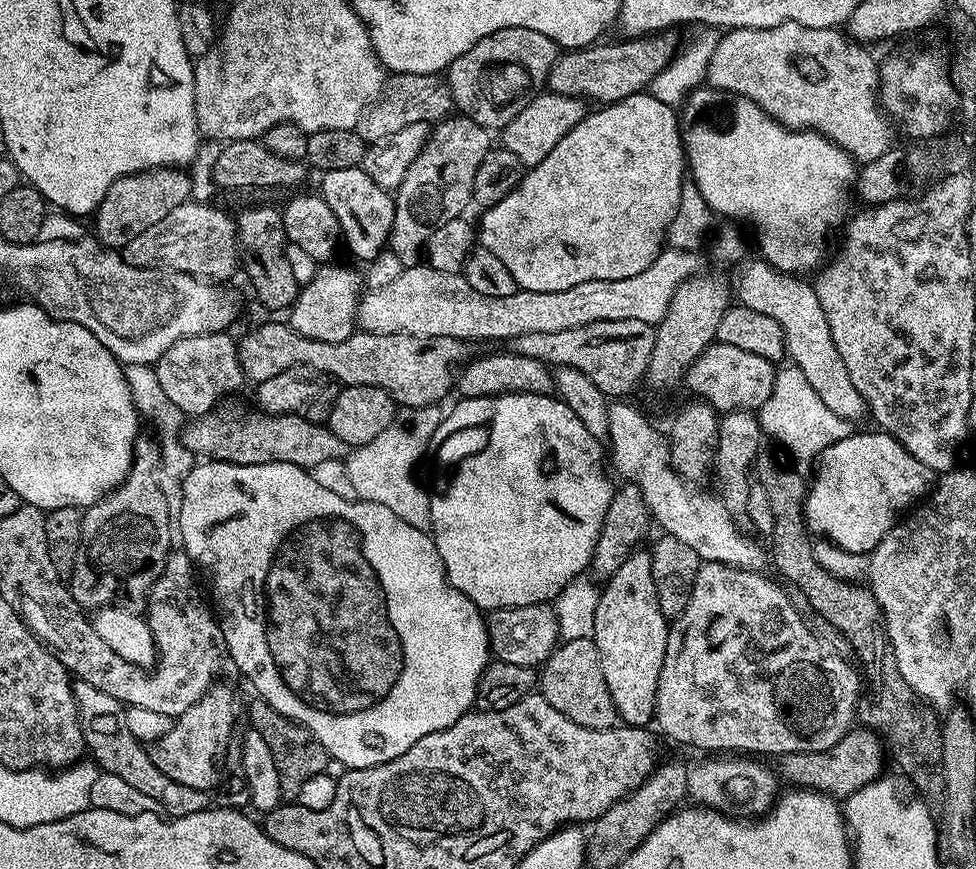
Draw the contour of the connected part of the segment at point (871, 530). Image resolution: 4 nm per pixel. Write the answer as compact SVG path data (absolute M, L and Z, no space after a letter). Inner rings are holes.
M882 430L875 431L851 433L820 453L816 464L816 478L814 482L811 481L809 492L805 496L807 529L850 553L871 553L886 533L899 523L901 516L913 507L908 500L914 504L919 503L931 493L938 480L936 472L914 458L895 438ZM920 476L928 480L924 488L920 488Z

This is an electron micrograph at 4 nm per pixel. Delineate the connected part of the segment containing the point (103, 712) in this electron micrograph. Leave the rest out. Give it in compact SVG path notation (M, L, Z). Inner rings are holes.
M76 680L72 686L74 702L78 706L78 722L82 730L82 738L87 755L94 761L100 772L115 774L122 778L134 790L146 794L153 802L158 802L160 812L165 817L185 816L186 814L198 814L202 809L209 807L209 793L202 790L194 790L194 786L182 786L182 782L174 782L167 774L162 774L154 762L150 762L150 754L147 747L141 741L130 734L125 726L128 708L118 698L110 698L98 686L90 686L90 682Z

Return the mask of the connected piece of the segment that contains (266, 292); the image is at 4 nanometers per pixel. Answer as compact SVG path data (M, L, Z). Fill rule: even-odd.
M260 204L257 208L244 208L240 213L235 213L234 221L238 260L242 265L242 272L248 275L261 306L272 312L283 313L292 307L302 285L295 280L290 262L286 262L281 209L271 208L268 204Z

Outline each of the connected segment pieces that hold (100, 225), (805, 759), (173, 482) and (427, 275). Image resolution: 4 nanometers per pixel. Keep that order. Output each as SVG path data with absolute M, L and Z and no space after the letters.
M179 167L152 168L148 172L135 172L132 176L119 176L106 190L102 202L96 207L95 239L99 240L106 248L113 250L127 249L134 238L146 234L150 226L162 222L166 214L170 214L178 206L189 203L192 196L192 180L187 176L187 171Z
M856 726L848 731L830 750L825 752L786 752L777 759L780 761L774 764L774 768L779 779L785 785L825 792L835 799L845 800L860 790L862 786L881 779L883 772L880 771L884 768L884 752L886 756L886 748L880 745L879 739L881 740L881 737L873 729L867 726Z
M126 364L124 365L124 377L130 386L132 400L136 404L136 411L144 416L156 427L155 439L160 445L160 469L156 472L158 486L162 486L162 494L166 498L166 510L172 508L172 524L170 525L170 542L173 546L182 545L182 486L188 476L188 471L194 463L194 453L184 444L182 431L186 423L186 417L170 398L166 398L162 385L158 382L158 374L155 367L150 364Z
M669 247L667 250L660 251L658 258L654 258L654 262L650 262L650 266L646 266L646 270L642 270L642 274L634 274L631 278L578 282L578 286L570 286L570 290L554 290L553 292L525 292L517 290L517 292L510 294L507 298L489 298L487 294L478 294L478 290L474 290L474 286L470 286L470 282L466 282L463 274L446 274L445 272L429 268L427 263L421 262L415 264L412 268L405 268L404 272L398 274L397 280L390 286L385 286L382 290L365 291L356 306L356 326L359 331L369 332L370 334L394 334L397 332L398 334L410 334L411 336L445 336L446 338L454 338L465 342L473 342L472 340L504 340L504 342L511 342L522 334L554 334L554 330L574 330L574 326L586 326L590 322L629 320L630 322L646 322L655 326L659 324L662 317L666 314L666 310L670 306L670 302L674 298L680 283L687 277L695 276L701 271L698 256L695 251L680 251Z

